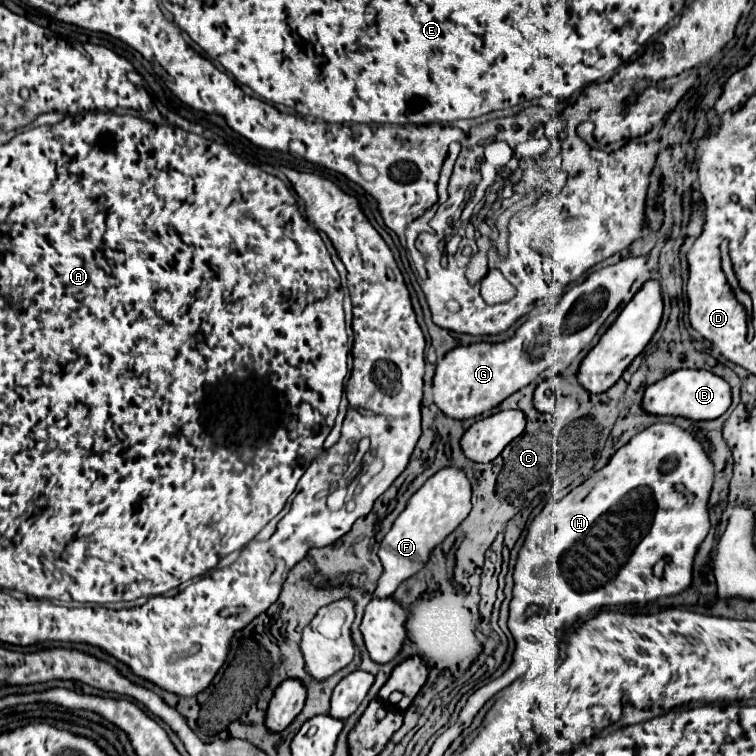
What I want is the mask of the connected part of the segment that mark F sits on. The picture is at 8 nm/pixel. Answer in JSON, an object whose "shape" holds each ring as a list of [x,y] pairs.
{"shape":[[[454,467],[440,469],[436,475],[432,475],[408,501],[406,509],[398,515],[392,529],[382,541],[382,547],[378,551],[380,561],[384,565],[384,573],[378,579],[378,587],[372,597],[386,599],[390,597],[396,587],[416,575],[422,565],[430,559],[432,551],[468,517],[470,513],[470,481],[468,477]]]}

